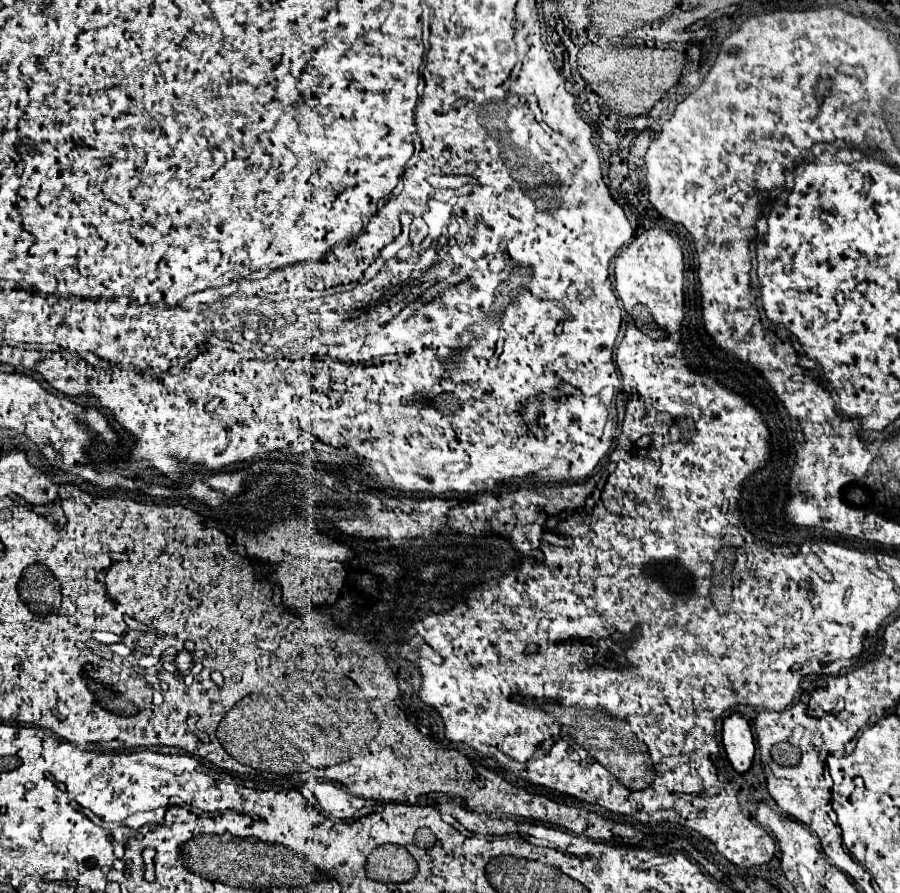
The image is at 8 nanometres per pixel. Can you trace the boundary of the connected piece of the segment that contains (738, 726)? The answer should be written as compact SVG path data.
M735 712L723 720L723 744L733 768L739 774L747 772L755 756L755 744L749 722L741 714Z

